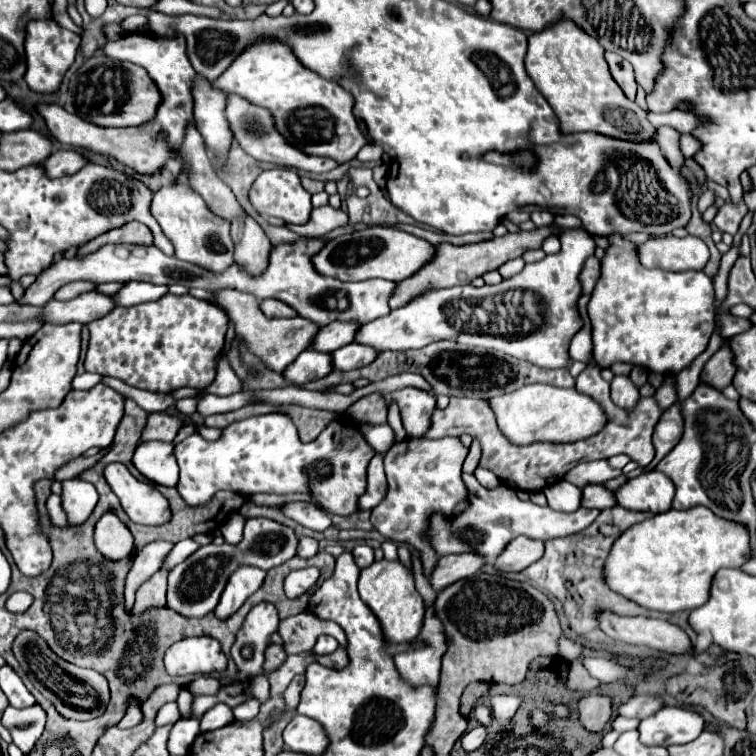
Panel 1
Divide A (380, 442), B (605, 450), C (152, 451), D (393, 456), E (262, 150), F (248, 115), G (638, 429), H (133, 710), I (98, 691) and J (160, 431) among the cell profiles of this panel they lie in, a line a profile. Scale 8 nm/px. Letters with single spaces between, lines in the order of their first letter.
A
B G
C
D
E F
H
I
J

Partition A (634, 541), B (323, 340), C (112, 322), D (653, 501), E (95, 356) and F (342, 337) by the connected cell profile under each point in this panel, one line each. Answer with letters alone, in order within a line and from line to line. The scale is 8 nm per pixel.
A
B F
C E
D

